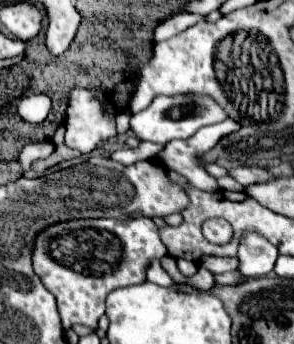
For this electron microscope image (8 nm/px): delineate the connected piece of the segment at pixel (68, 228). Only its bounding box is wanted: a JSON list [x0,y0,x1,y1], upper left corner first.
[33,218,167,328]

